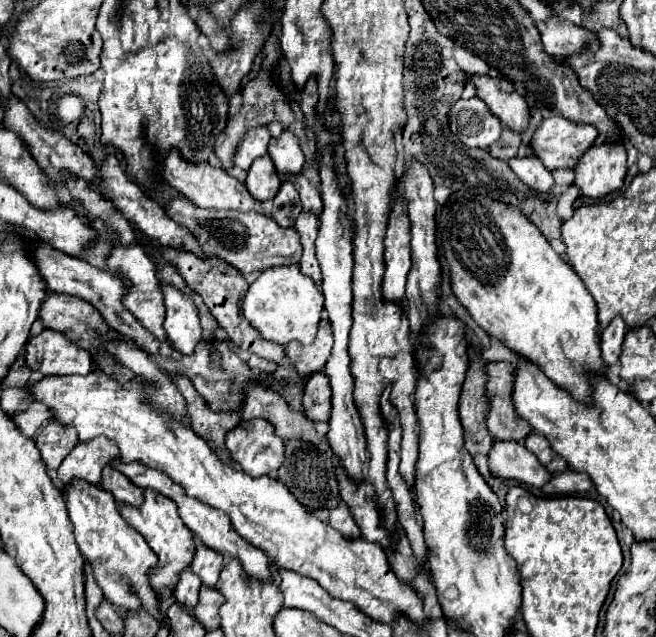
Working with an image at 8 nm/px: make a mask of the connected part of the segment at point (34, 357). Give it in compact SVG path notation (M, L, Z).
M42 330L26 344L26 362L44 376L56 374L90 374L94 370L92 352L70 342L56 330Z

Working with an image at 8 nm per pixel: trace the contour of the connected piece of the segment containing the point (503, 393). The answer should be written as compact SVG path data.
M490 362L486 366L486 372L488 372L488 398L490 398L490 412L488 412L488 418L486 418L486 424L488 424L488 430L494 438L498 440L516 440L516 442L524 442L524 438L532 432L532 426L522 420L514 406L512 406L512 386L514 386L514 366L508 364L508 362Z

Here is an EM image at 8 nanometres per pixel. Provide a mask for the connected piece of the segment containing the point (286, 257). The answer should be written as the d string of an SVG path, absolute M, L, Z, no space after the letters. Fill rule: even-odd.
M184 198L172 200L166 206L166 214L186 226L190 232L194 232L206 250L206 254L214 254L222 258L224 262L238 268L242 274L254 274L256 270L262 272L270 266L290 266L298 264L302 258L302 246L300 236L294 228L282 228L264 214L242 214L238 210L204 210Z

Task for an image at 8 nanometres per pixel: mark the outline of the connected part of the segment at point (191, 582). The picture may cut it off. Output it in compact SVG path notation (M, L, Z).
M192 568L184 570L184 574L180 574L180 582L176 584L176 602L180 602L186 608L194 608L198 604L198 590L200 590L202 582L196 574L192 574Z

